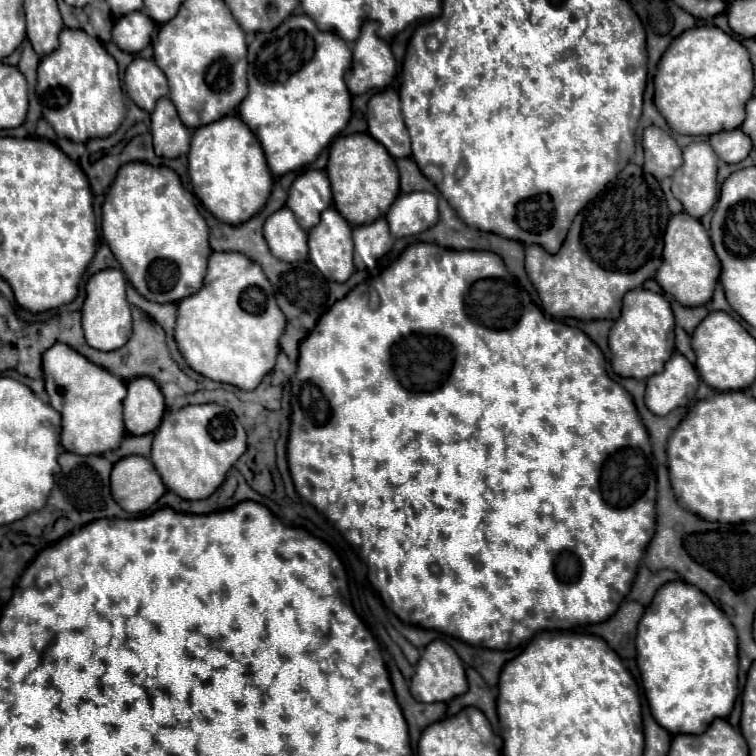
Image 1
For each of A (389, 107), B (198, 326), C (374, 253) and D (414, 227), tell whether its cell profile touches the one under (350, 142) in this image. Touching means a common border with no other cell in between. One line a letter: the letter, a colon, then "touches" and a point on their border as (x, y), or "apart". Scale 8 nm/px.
A: touches (382, 144)
B: apart
C: touches (370, 223)
D: touches (391, 204)

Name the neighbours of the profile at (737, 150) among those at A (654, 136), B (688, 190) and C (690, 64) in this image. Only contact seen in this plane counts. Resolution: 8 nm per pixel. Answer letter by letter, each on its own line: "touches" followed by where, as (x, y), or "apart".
A: apart
B: touches (712, 148)
C: touches (722, 131)

